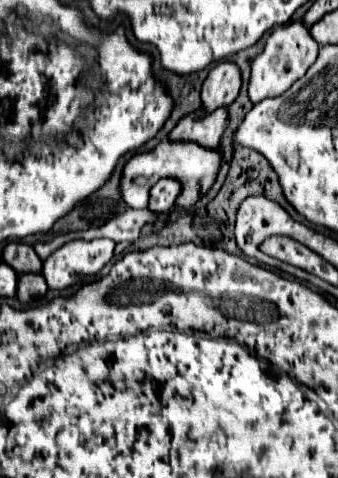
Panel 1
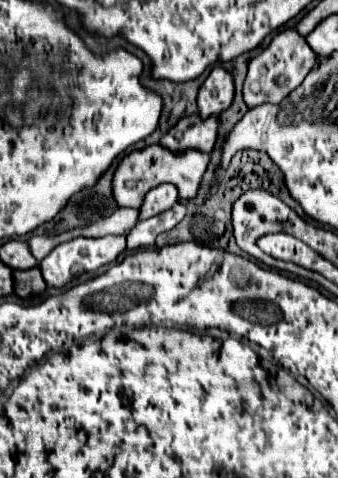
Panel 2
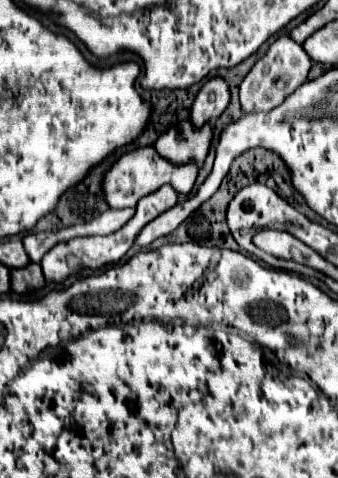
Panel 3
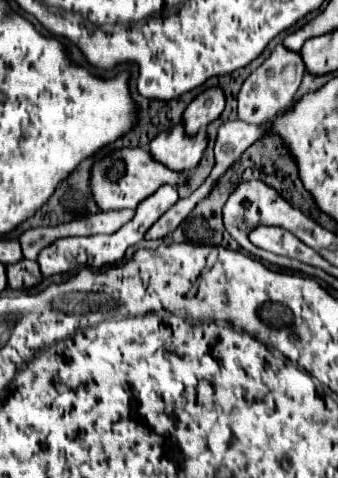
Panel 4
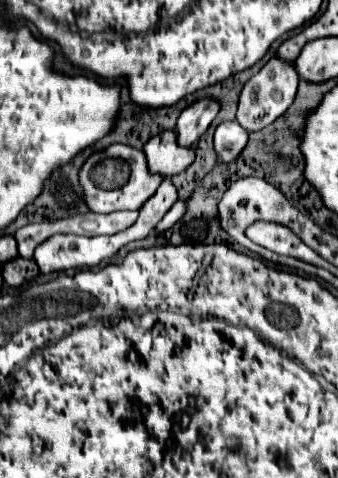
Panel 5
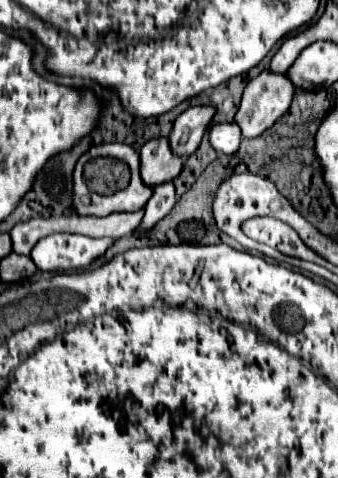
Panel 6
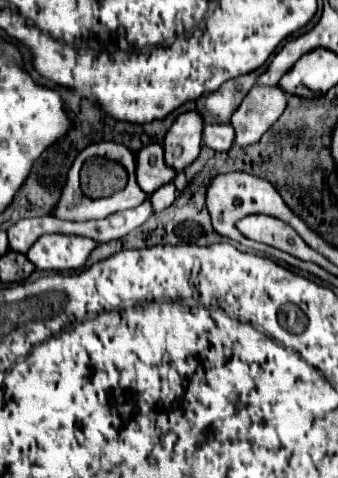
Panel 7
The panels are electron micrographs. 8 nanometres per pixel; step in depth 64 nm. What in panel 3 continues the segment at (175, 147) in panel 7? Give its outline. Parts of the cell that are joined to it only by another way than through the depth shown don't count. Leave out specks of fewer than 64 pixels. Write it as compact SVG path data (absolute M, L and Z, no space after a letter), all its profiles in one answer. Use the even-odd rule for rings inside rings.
M210 78L198 92L192 112L190 112L190 120L198 126L206 124L212 118L218 118L226 106L230 102L230 88L222 78Z

